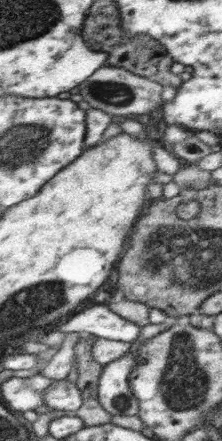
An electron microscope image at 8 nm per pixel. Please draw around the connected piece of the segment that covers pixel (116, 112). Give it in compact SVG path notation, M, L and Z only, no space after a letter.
M110 64L98 68L93 75L83 82L79 86L79 94L83 97L83 101L91 105L92 109L106 112L113 118L119 116L136 118L149 114L164 104L162 86L153 78L135 75L134 72L127 72L123 68L113 68Z

